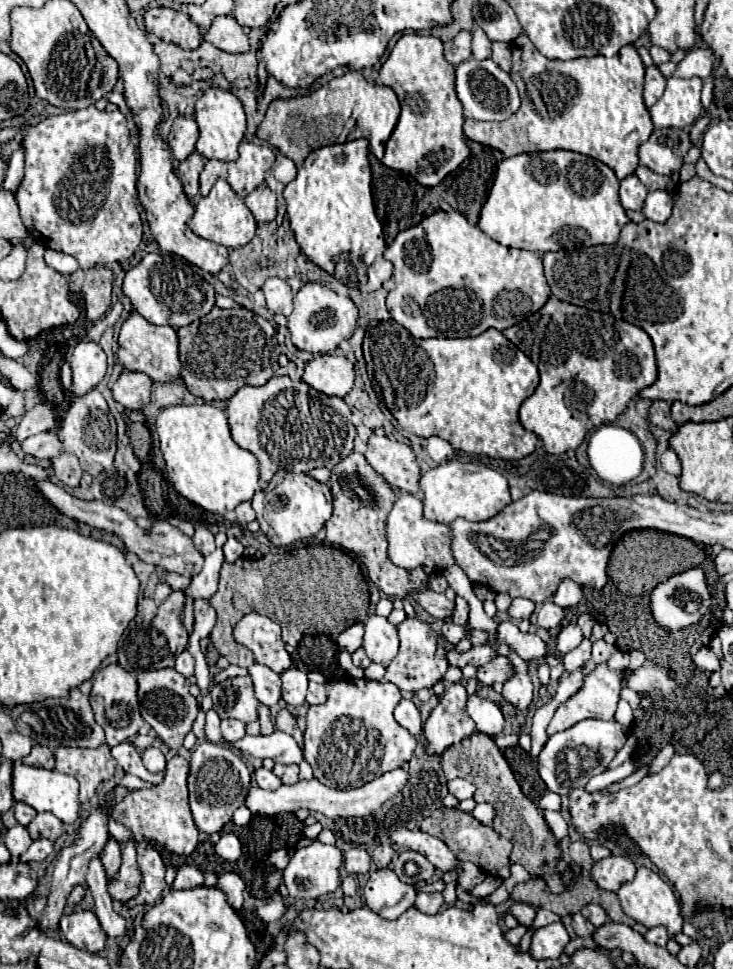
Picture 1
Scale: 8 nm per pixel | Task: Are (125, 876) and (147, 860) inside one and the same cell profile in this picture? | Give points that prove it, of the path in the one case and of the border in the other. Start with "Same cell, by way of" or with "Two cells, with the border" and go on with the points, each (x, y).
Two cells, with the border (122, 903), (135, 897), (139, 891), (140, 874), (137, 866), (136, 843)

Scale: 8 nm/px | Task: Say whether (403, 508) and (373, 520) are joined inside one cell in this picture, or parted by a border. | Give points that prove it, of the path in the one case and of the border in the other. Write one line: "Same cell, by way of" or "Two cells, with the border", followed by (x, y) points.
Two cells, with the border (398, 493), (397, 499), (385, 522), (388, 557), (398, 567), (403, 567), (404, 569), (423, 567), (426, 573), (430, 574)

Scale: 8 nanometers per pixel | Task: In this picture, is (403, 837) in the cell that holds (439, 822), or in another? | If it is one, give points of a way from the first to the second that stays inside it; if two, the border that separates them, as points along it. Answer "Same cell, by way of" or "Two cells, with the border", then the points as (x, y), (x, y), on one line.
Two cells, with the border (419, 830), (444, 841), (450, 848), (450, 851), (453, 851), (454, 855), (457, 855), (460, 860)

